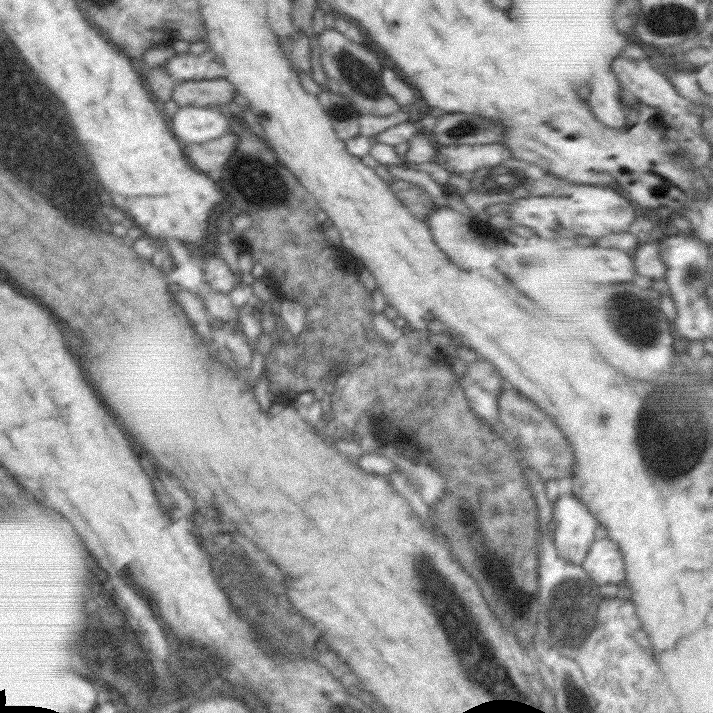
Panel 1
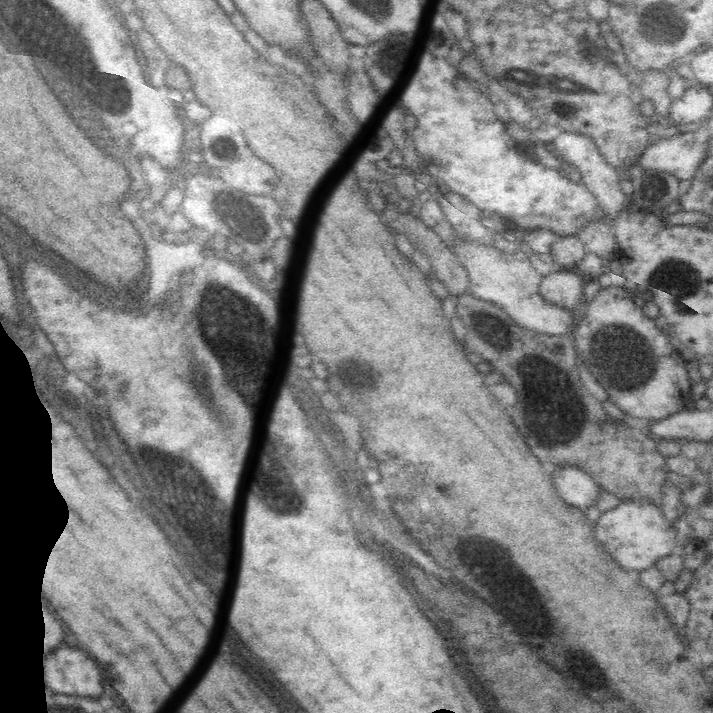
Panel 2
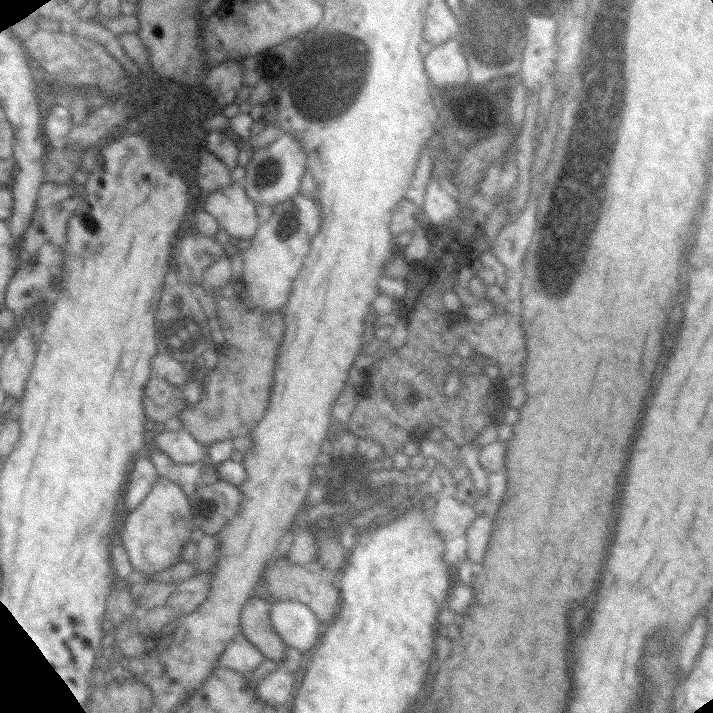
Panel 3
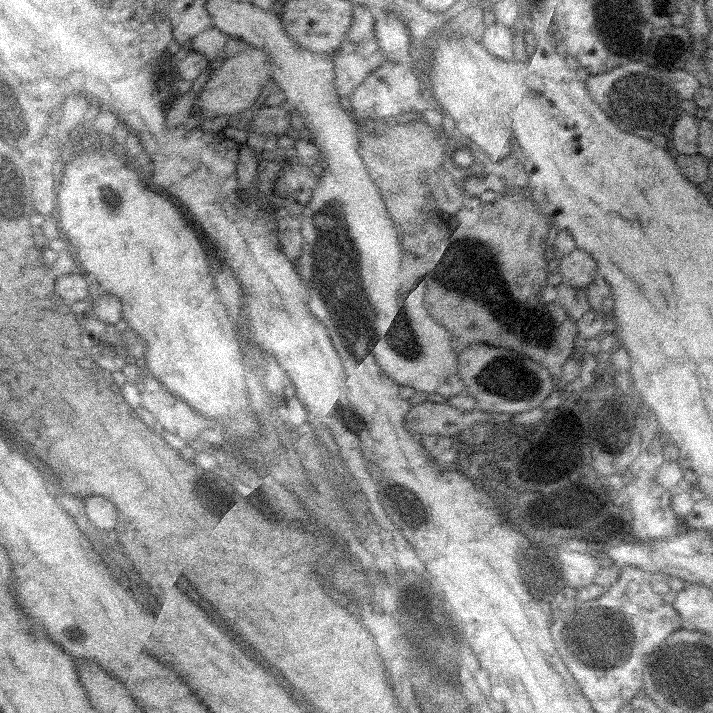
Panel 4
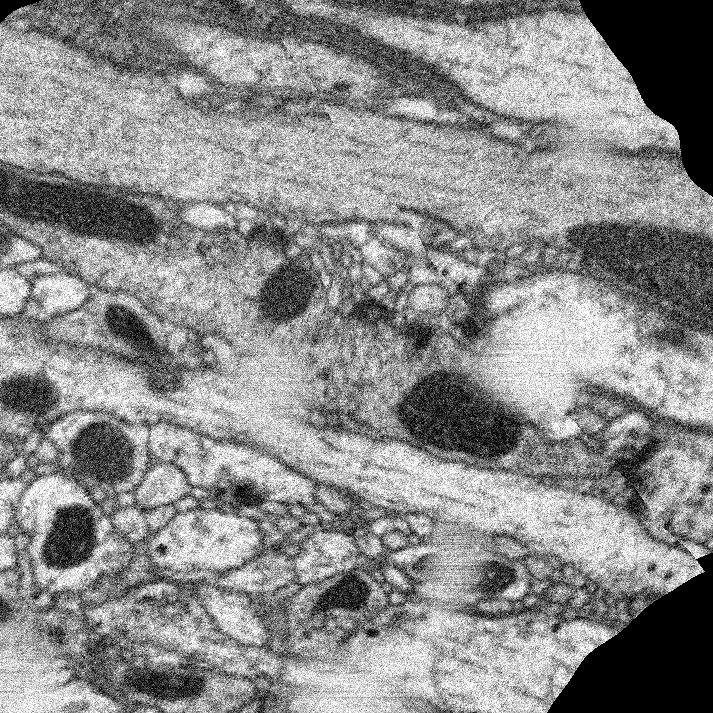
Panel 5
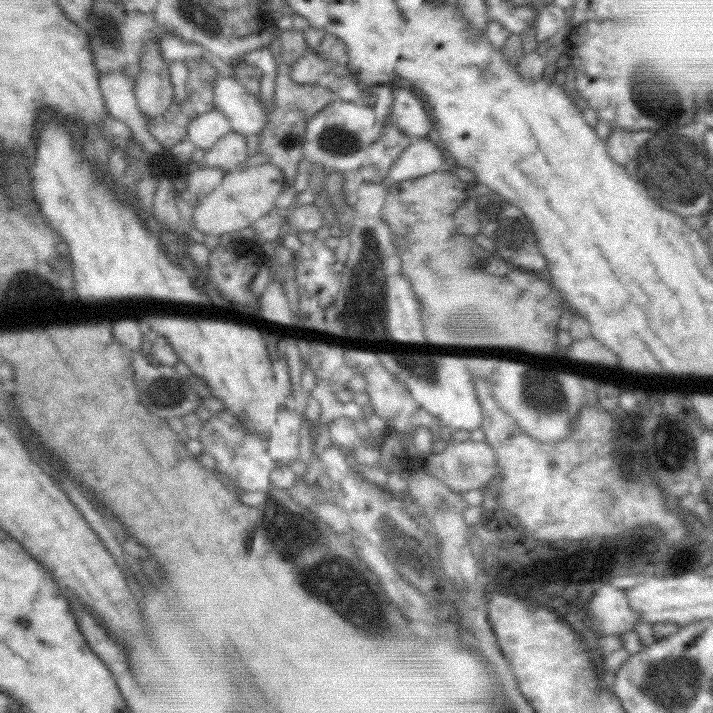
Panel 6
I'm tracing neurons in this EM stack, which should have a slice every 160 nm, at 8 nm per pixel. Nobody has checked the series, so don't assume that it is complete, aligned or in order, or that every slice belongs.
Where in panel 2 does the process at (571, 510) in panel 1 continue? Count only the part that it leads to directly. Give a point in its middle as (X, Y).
(575, 487)

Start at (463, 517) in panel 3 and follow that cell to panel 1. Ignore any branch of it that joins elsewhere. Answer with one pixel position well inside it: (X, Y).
(217, 276)

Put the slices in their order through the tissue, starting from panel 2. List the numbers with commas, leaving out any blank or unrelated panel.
2, 5, 1, 3, 6, 4

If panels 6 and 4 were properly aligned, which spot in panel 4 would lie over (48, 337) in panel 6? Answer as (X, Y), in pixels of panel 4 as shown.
(0, 296)

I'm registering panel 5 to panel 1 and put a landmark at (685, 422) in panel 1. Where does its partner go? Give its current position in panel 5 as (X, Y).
(18, 410)

